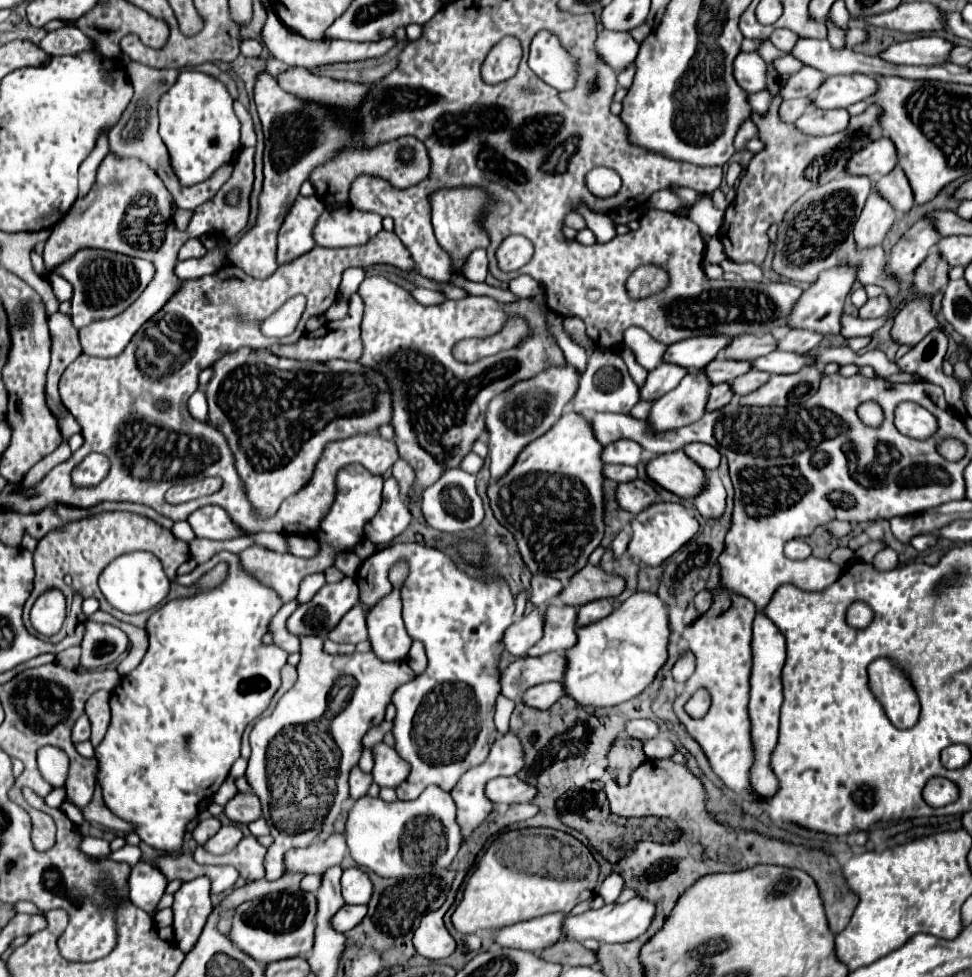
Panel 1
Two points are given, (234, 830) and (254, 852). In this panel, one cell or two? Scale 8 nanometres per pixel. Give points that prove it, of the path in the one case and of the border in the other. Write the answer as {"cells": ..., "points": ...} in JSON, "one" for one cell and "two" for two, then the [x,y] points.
{"cells":"two","points":[[201,844],[208,853],[223,855],[235,849],[243,838]]}

